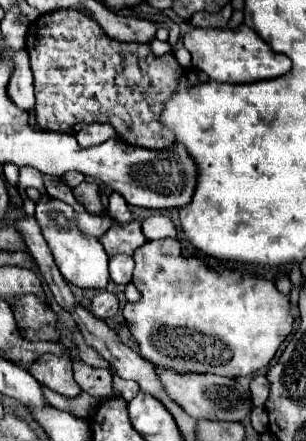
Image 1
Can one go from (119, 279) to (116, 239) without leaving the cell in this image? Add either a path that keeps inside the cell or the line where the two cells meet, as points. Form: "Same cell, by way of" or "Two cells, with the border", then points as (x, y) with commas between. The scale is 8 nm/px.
Two cells, with the border (109, 258), (112, 258), (113, 256), (119, 254), (133, 256)

